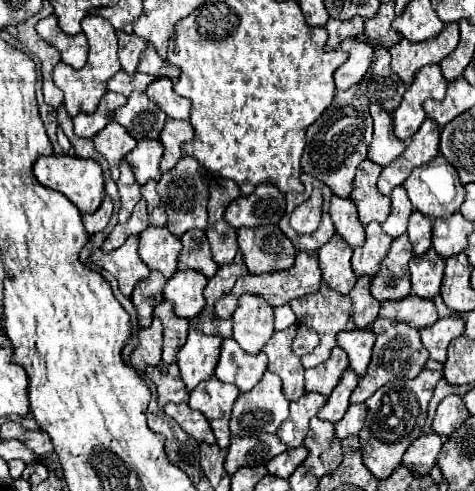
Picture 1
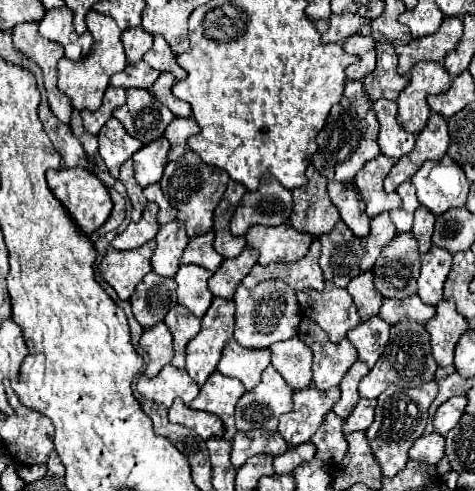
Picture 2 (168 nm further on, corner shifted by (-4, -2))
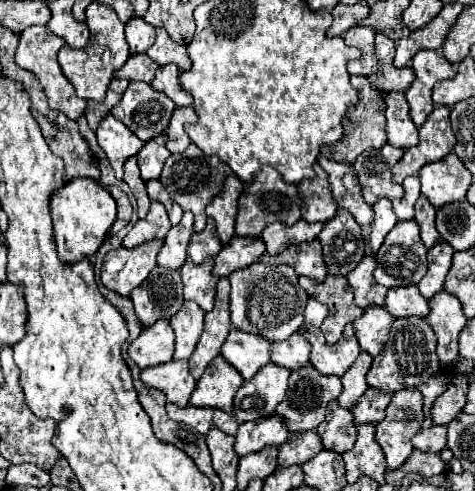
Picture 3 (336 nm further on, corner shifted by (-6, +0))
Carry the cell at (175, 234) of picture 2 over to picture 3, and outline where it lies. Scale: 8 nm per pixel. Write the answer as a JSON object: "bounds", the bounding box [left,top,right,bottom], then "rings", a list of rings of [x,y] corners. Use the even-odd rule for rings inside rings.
{"bounds":[158,211,194,269],"rings":[[[186,211],[182,221],[168,231],[168,235],[164,239],[164,247],[158,253],[158,265],[180,269],[186,259],[186,249],[188,249],[192,233],[194,233],[192,215],[190,215],[190,211]]]}

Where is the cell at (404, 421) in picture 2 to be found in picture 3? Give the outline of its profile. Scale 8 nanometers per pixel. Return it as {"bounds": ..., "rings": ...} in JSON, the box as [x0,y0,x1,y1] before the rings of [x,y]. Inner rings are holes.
{"bounds":[376,389,424,469],"rings":[[[402,389],[394,393],[386,407],[386,417],[376,425],[376,441],[380,443],[388,469],[396,469],[412,453],[412,435],[424,421],[422,395],[418,391]]]}

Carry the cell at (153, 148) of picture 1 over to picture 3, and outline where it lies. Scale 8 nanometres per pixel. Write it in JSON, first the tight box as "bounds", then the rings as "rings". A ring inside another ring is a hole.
{"bounds":[138,135,170,181],"rings":[[[158,135],[154,139],[150,139],[140,151],[138,151],[138,165],[140,165],[140,173],[144,181],[150,179],[158,179],[160,171],[166,163],[166,159],[170,157],[170,151],[166,149],[166,135]]]}

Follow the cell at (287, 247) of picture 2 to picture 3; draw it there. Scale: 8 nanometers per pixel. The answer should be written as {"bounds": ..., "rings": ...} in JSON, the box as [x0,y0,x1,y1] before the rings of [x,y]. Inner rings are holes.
{"bounds":[260,219,322,255],"rings":[[[300,219],[294,225],[272,223],[270,227],[266,227],[266,231],[260,237],[266,243],[268,255],[278,255],[278,253],[286,251],[286,247],[292,243],[312,241],[314,237],[318,237],[320,231],[322,231],[322,223],[308,223],[308,221]]]}

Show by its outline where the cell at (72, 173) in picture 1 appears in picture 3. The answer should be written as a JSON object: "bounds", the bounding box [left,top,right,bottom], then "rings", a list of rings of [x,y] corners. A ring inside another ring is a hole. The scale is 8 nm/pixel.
{"bounds":[52,179,116,263],"rings":[[[72,179],[62,189],[52,195],[52,221],[54,221],[54,239],[58,259],[62,263],[78,263],[92,257],[104,239],[108,237],[110,227],[116,221],[116,201],[112,195],[92,179]]]}

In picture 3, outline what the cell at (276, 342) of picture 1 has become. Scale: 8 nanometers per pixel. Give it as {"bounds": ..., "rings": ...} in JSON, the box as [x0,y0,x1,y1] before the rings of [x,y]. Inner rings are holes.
{"bounds":[270,331,310,371],"rings":[[[298,331],[290,335],[286,341],[274,341],[270,347],[270,359],[276,365],[282,365],[290,371],[306,365],[308,355],[310,355],[310,343]]]}

